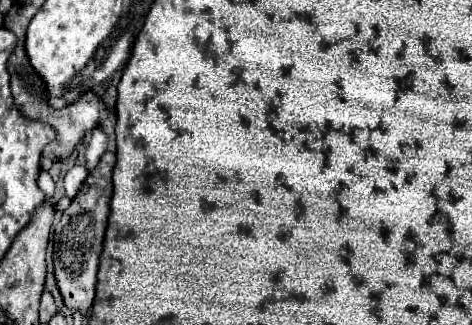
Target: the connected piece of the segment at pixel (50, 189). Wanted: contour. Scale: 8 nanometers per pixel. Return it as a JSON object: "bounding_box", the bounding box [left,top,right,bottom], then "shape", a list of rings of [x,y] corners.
{"bounding_box":[38,171,55,198],"shape":[[[40,171],[40,175],[38,175],[38,186],[42,189],[42,191],[44,191],[48,198],[53,196],[55,191],[55,183],[47,171]]]}

